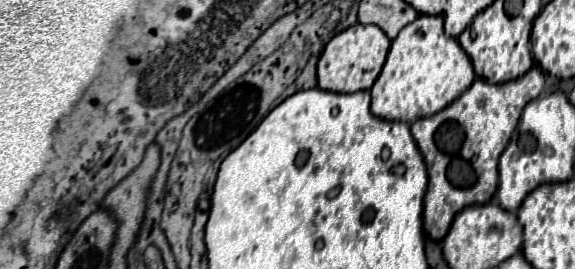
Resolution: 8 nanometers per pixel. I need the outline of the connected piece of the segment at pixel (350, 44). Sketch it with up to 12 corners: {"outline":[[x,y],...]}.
{"outline":[[356,23],[326,45],[318,87],[370,89],[390,39],[378,25]]}

